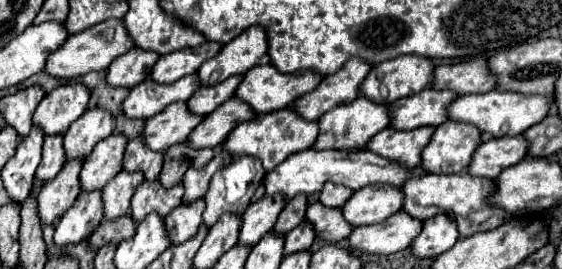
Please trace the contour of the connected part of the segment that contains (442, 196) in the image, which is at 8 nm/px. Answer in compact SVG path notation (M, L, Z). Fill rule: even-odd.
M424 173L424 175L412 177L412 181L404 181L400 189L404 193L404 201L402 201L404 213L410 213L410 217L418 217L422 221L438 213L442 215L454 213L460 237L470 237L476 233L492 231L508 219L508 215L502 209L494 209L486 205L486 197L494 189L494 179L470 177L466 173L462 175L426 175Z

